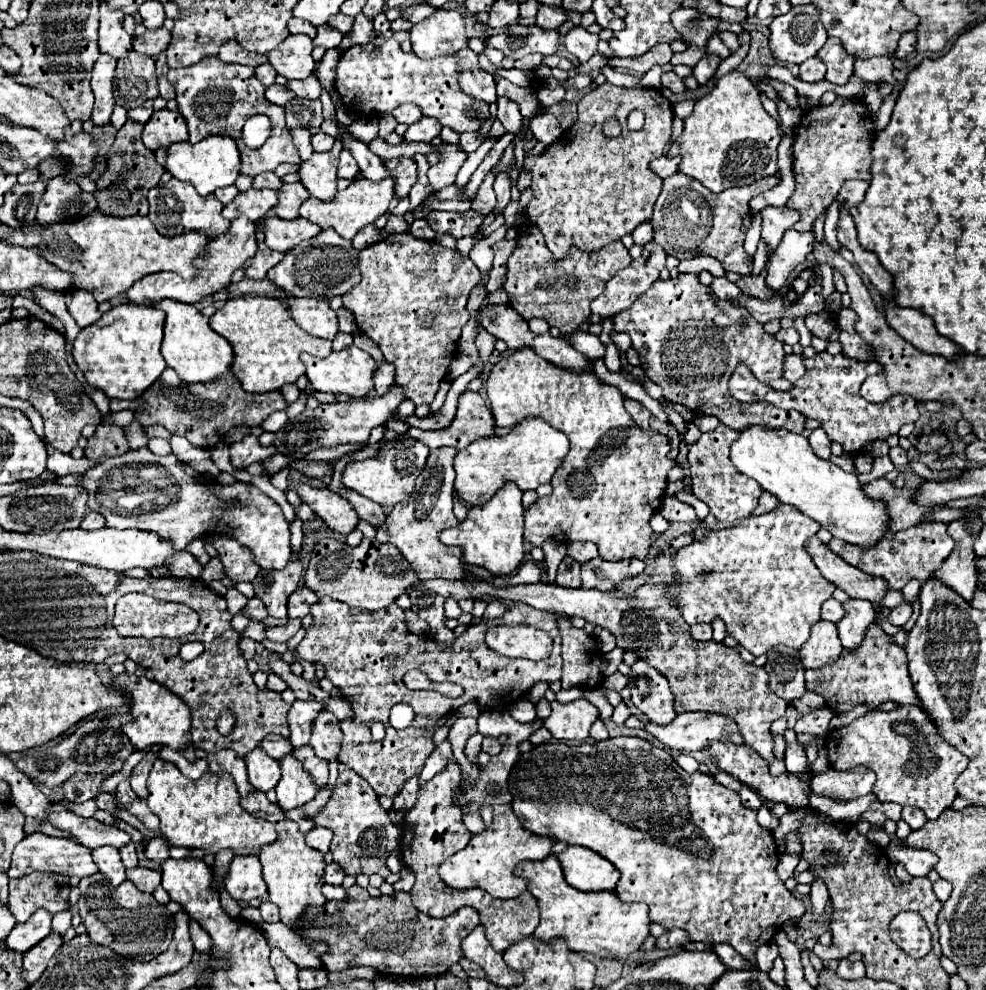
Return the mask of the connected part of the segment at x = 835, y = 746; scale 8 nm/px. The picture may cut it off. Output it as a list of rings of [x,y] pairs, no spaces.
[[[899,705],[893,711],[871,711],[851,725],[833,729],[825,737],[827,757],[833,769],[851,769],[863,765],[877,775],[873,793],[879,801],[913,805],[925,811],[927,819],[937,819],[957,797],[955,779],[967,767],[969,759],[945,743],[931,719],[917,705]]]

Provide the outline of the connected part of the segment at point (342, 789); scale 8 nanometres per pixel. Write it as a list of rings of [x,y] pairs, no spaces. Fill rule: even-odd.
[[[339,763],[339,777],[333,795],[327,801],[327,805],[313,817],[313,821],[315,825],[327,827],[335,833],[331,841],[333,861],[341,865],[341,869],[347,875],[361,875],[361,873],[365,875],[379,873],[381,877],[389,875],[385,859],[391,855],[393,849],[399,847],[401,831],[389,821],[387,811],[379,805],[379,797],[371,789],[371,785],[355,771],[351,771],[347,765]]]

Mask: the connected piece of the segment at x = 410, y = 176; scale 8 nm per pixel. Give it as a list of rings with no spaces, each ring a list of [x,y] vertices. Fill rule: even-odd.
[[[399,157],[399,159],[383,161],[383,165],[391,173],[391,177],[395,179],[395,197],[397,199],[405,199],[409,195],[409,189],[413,187],[413,183],[417,179],[415,161],[407,159],[407,157]]]

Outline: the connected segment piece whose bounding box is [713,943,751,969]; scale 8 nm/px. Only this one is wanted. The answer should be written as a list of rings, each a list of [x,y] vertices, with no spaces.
[[[719,943],[713,947],[713,951],[719,955],[719,959],[729,967],[729,969],[749,969],[751,965],[747,965],[747,961],[743,961],[743,957],[739,957],[739,953],[735,953],[735,949],[731,949],[731,945]]]

